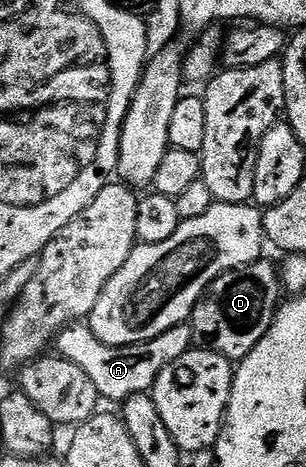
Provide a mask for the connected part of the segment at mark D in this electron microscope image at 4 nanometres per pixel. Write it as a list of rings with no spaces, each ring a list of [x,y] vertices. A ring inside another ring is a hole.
[[[258,259],[243,267],[235,267],[216,277],[205,288],[205,296],[197,300],[191,318],[193,340],[200,348],[210,349],[231,362],[240,363],[257,346],[259,339],[263,339],[263,335],[267,335],[283,301],[283,286],[278,266],[276,264],[273,266],[271,262],[265,260]]]

